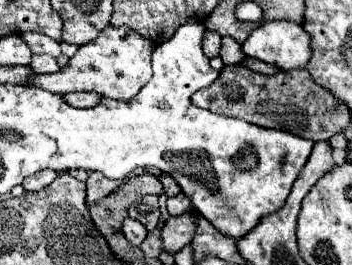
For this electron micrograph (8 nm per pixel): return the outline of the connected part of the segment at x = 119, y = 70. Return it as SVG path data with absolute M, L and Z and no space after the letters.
M109 24L107 28L101 30L95 42L81 46L65 68L61 68L55 74L33 76L31 84L57 94L85 90L85 92L99 92L113 100L131 100L153 76L153 70L151 70L153 50L155 50L153 40L147 40L135 30L129 30L129 26L117 28Z

